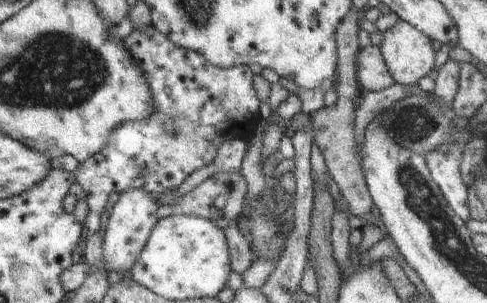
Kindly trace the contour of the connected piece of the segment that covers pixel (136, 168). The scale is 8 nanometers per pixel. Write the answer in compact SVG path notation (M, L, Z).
M152 23L141 30L132 30L123 42L135 64L144 72L155 110L148 119L126 122L118 126L110 134L109 147L79 163L73 172L75 181L84 190L89 207L86 222L83 223L86 225L89 237L98 234L104 228L104 215L109 209L107 198L112 191L120 193L129 189L144 190L156 196L164 191L173 190L181 184L183 177L209 166L216 157L219 145L225 141L233 139L249 141L259 121L262 120L258 110L260 101L253 86L254 73L249 66L216 67L198 52L172 43L172 40L162 35Z

